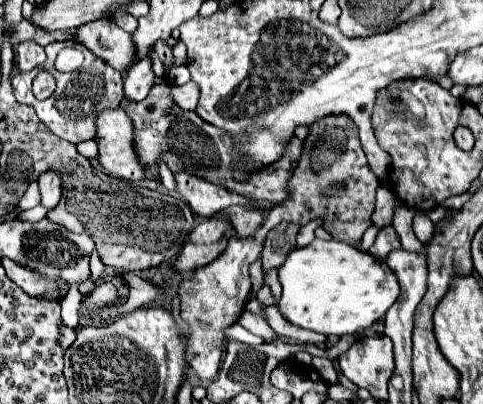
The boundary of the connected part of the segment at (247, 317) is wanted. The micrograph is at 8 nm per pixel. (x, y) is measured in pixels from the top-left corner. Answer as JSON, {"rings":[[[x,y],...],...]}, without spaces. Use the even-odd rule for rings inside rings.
{"rings":[[[244,311],[238,323],[243,326],[243,328],[247,328],[251,334],[261,336],[263,340],[273,340],[273,338],[277,338],[277,332],[267,324],[267,320],[265,320],[261,314]]]}

